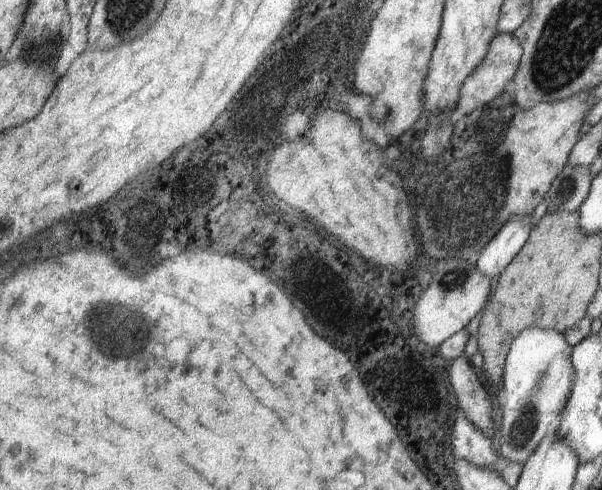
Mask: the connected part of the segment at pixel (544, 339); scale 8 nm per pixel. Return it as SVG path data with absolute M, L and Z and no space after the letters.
M526 327L510 343L493 404L500 408L498 452L509 462L524 464L540 439L553 428L566 404L574 380L571 347L556 330Z

